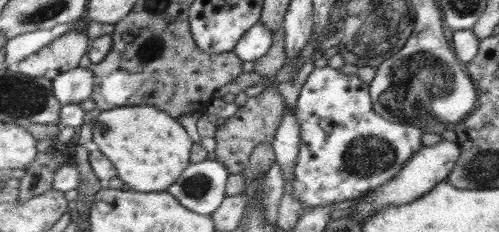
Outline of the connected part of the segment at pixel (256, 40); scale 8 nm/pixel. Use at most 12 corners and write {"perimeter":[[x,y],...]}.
{"perimeter":[[257,23],[233,49],[240,61],[258,61],[274,45],[274,31]]}

